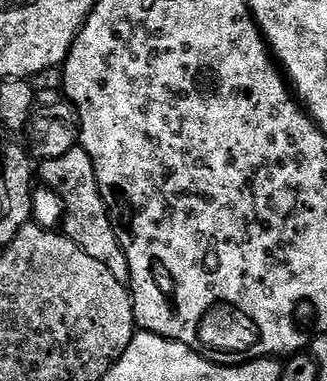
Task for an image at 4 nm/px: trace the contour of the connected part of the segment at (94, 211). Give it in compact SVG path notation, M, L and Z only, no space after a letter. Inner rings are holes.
M80 146L67 150L60 158L42 160L39 164L39 180L44 187L51 189L63 202L63 231L65 235L79 246L91 258L103 262L119 278L119 282L128 285L129 266L127 254L119 242L117 228L111 222L109 208L105 205L103 194L99 190L99 182L95 178L95 166L91 166L91 158Z

